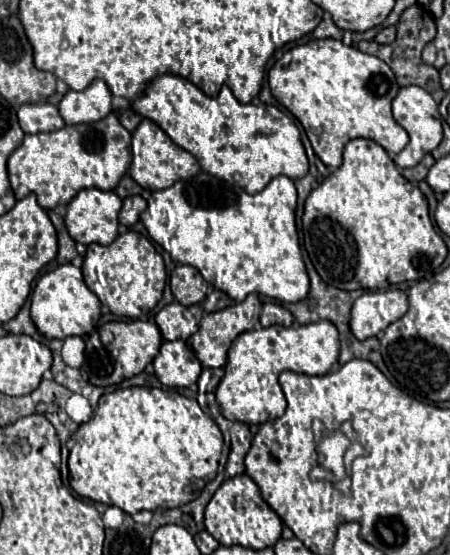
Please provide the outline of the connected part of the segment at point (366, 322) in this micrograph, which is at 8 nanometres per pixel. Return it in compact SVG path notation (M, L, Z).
M386 290L386 292L366 292L351 309L350 330L358 340L366 340L386 330L388 324L396 322L408 310L406 292Z

